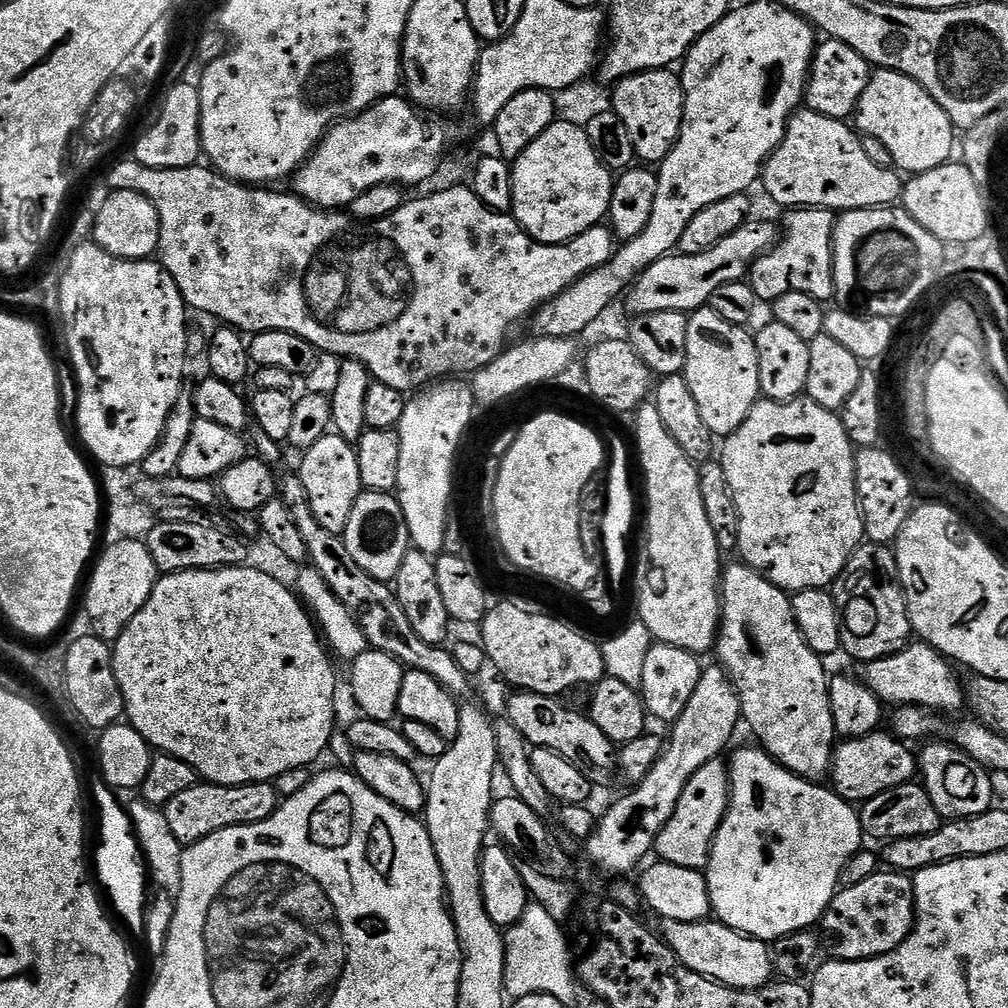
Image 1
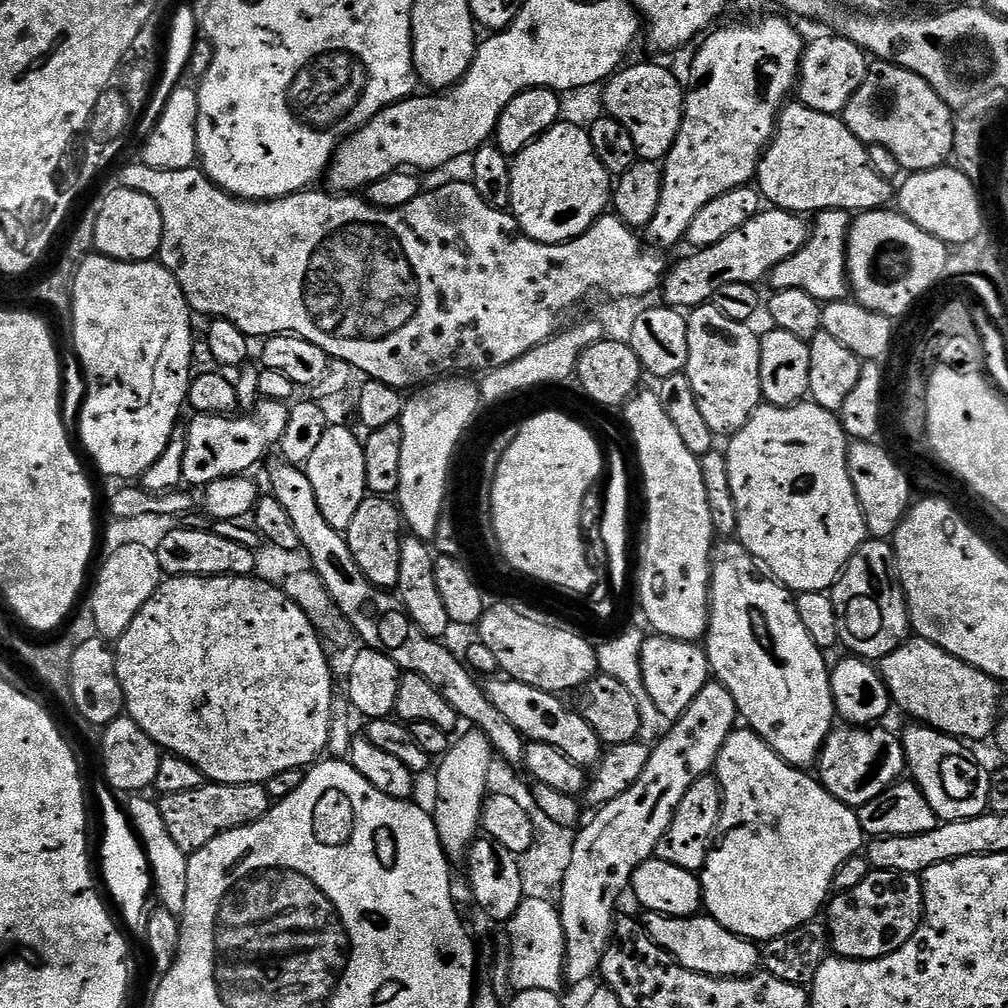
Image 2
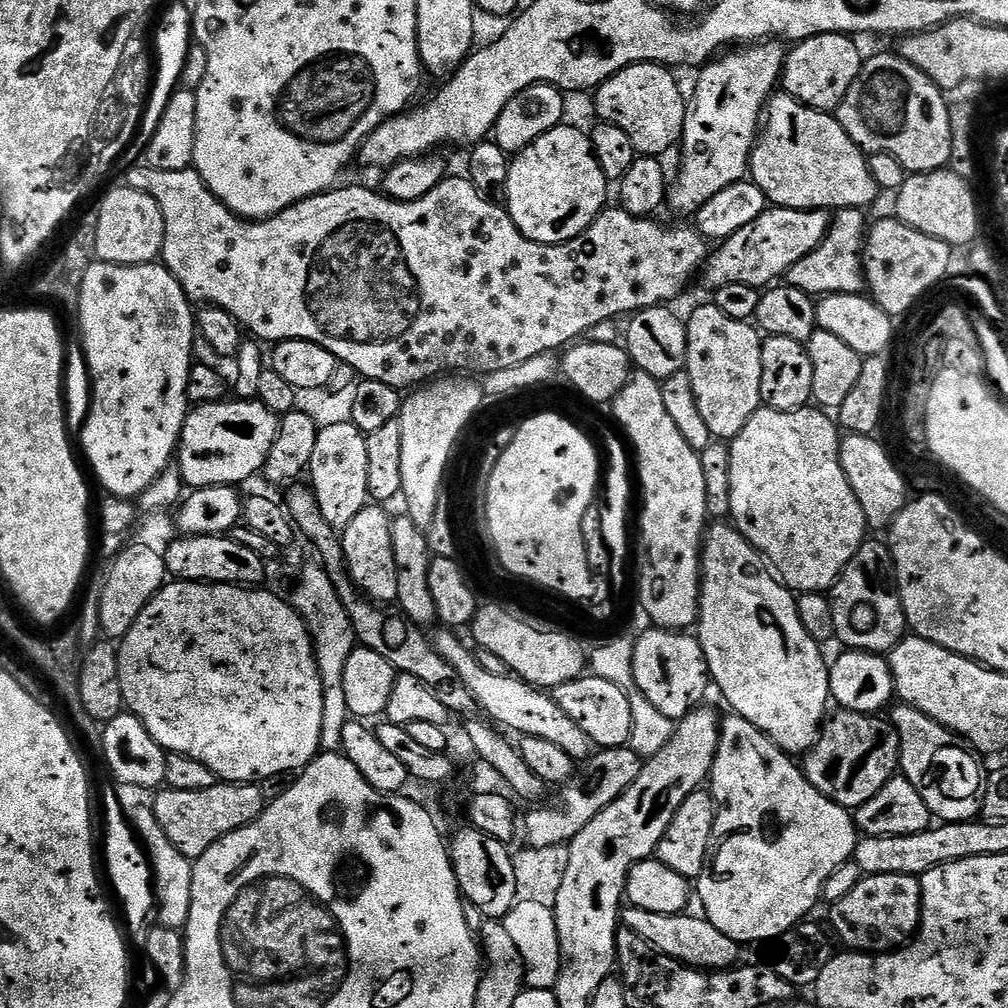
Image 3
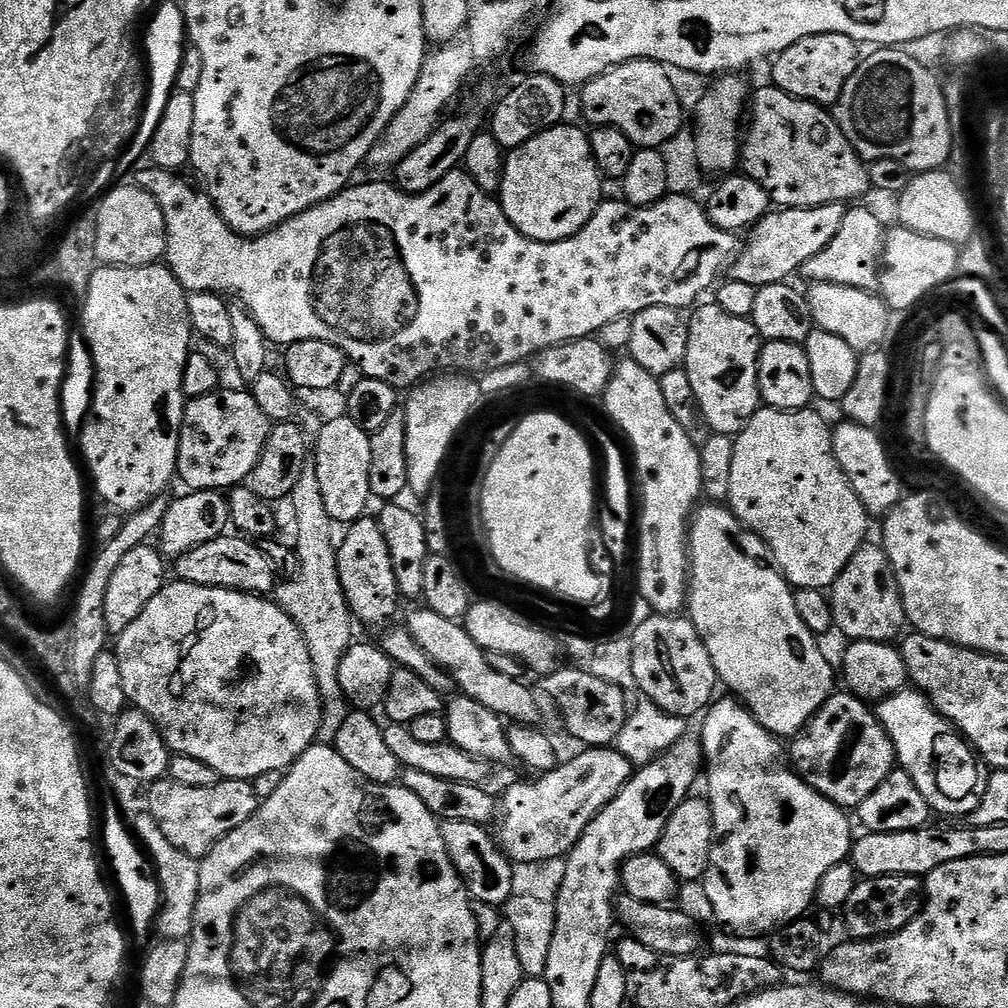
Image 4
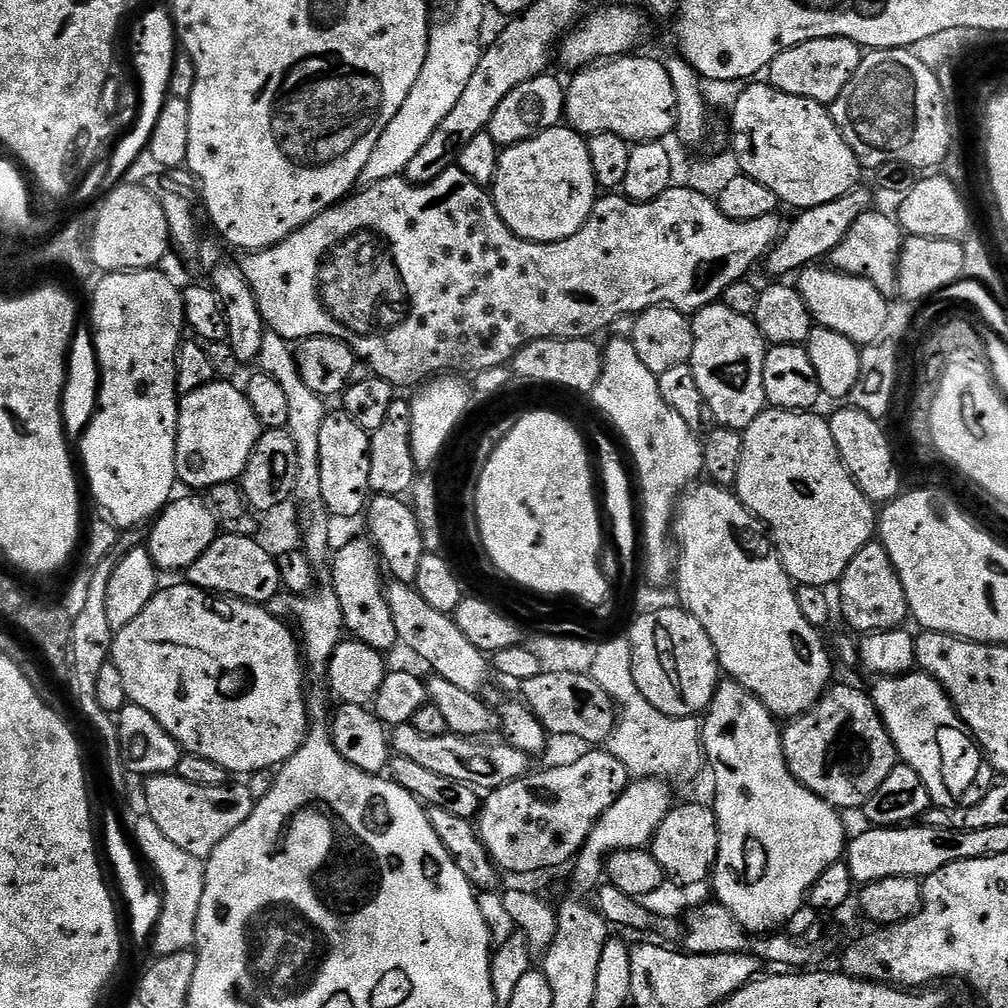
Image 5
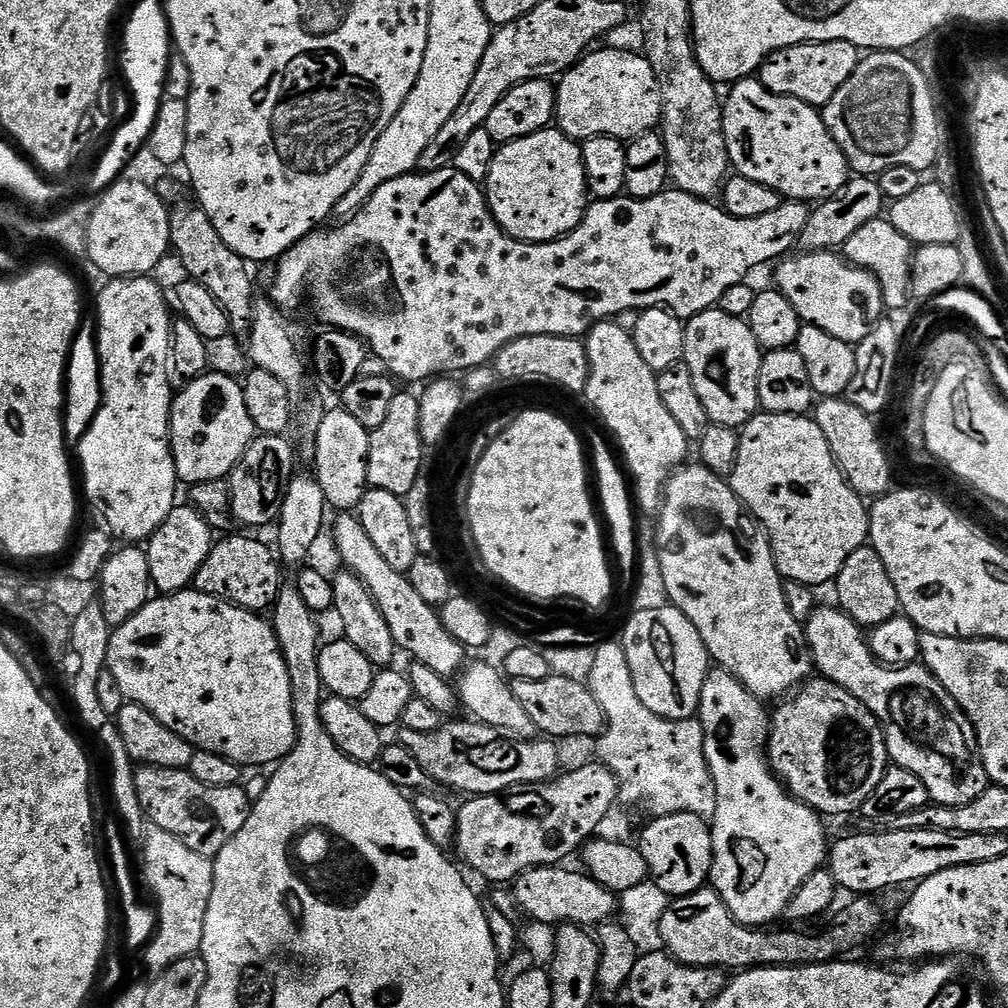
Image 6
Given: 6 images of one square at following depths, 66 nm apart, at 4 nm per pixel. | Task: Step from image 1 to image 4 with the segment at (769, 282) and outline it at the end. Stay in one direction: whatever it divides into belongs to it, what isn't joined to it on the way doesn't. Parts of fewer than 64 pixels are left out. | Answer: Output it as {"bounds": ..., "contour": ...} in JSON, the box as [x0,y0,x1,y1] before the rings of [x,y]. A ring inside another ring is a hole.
{"bounds":[799,206,886,293],"contour":[[[852,206],[845,211],[842,226],[838,234],[834,234],[834,242],[826,246],[826,250],[818,250],[810,262],[800,267],[799,275],[808,279],[809,285],[833,284],[834,286],[850,286],[854,290],[879,293],[880,259],[884,253],[884,237],[886,227],[868,208]]]}

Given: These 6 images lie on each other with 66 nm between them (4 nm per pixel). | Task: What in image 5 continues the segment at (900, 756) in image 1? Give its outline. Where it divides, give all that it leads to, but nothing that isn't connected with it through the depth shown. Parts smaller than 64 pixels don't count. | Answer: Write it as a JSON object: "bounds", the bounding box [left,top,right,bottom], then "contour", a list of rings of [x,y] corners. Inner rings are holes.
{"bounds":[783,684,898,810],"contour":[[[835,684],[825,691],[820,701],[809,712],[795,717],[789,723],[792,725],[783,729],[784,757],[789,770],[803,788],[810,789],[815,796],[822,798],[837,810],[845,810],[844,808],[860,810],[872,797],[874,790],[878,790],[878,786],[886,782],[890,770],[898,763],[898,757],[871,695],[865,689],[863,692],[862,689],[851,688],[848,684]]]}

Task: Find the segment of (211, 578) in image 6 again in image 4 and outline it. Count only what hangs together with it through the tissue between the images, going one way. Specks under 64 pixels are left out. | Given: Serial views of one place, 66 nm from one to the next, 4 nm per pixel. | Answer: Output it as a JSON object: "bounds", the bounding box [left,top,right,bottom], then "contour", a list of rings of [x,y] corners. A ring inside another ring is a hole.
{"bounds":[175,534,278,596],"contour":[[[225,534],[214,538],[210,542],[202,542],[202,546],[194,546],[186,554],[175,557],[176,580],[185,580],[198,586],[210,586],[211,588],[229,588],[235,592],[246,592],[254,596],[264,596],[271,593],[278,583],[278,573],[276,567],[272,565],[272,560],[261,550],[259,543],[245,538],[239,534]]]}

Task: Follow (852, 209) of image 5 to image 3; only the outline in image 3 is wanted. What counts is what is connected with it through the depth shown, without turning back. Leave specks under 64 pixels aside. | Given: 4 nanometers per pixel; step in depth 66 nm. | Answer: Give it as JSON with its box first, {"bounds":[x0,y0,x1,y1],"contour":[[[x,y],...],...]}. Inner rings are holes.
{"bounds":[702,206,830,290],"contour":[[[769,206],[750,226],[723,241],[709,255],[702,268],[704,284],[709,290],[722,286],[750,286],[767,289],[783,281],[794,262],[802,262],[826,238],[830,216],[823,208],[777,208]]]}

